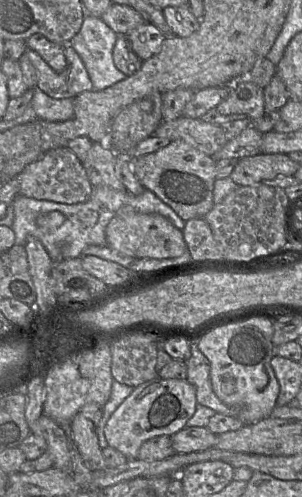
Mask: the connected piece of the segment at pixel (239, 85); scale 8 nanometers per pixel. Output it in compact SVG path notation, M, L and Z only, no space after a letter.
M239 78L230 85L230 93L216 110L222 115L245 114L251 122L262 118L264 109L264 88L251 80Z

